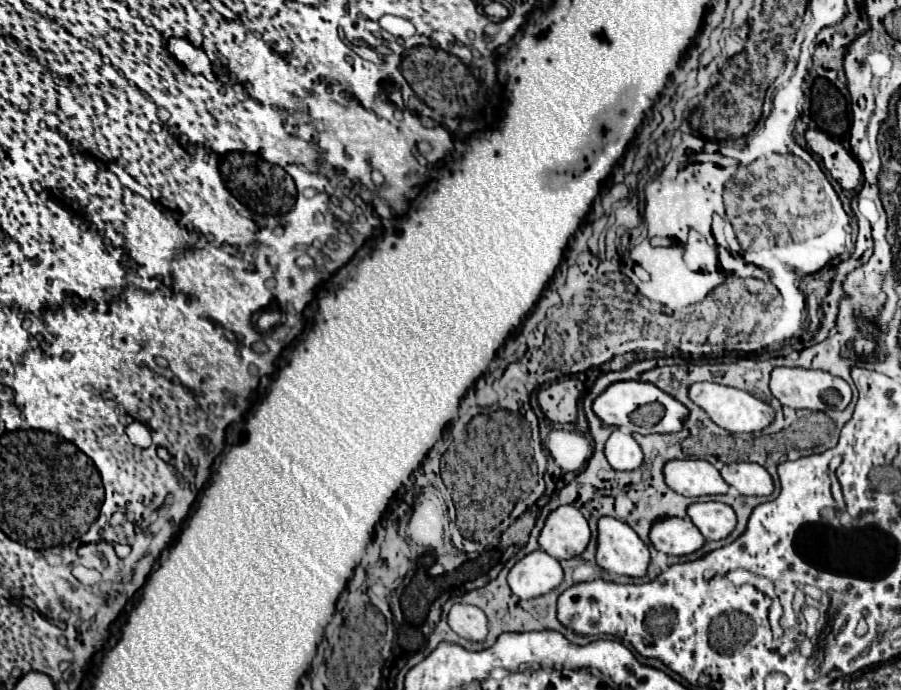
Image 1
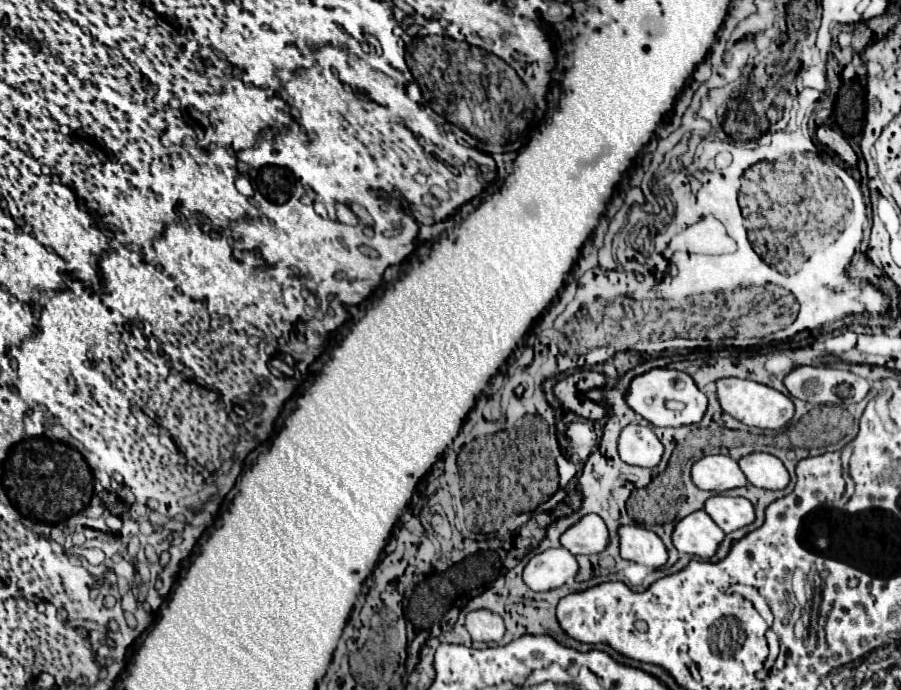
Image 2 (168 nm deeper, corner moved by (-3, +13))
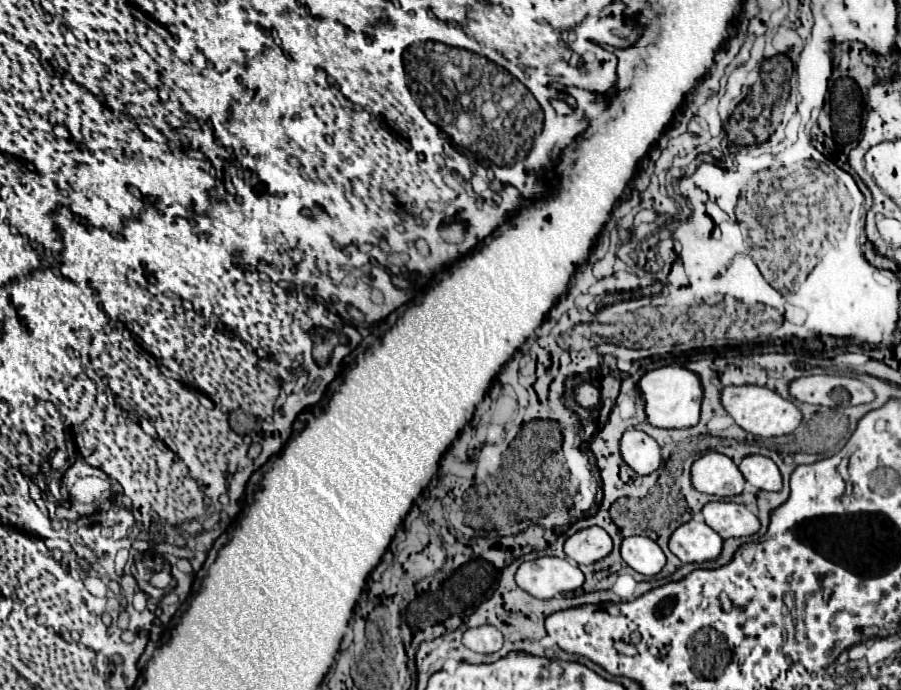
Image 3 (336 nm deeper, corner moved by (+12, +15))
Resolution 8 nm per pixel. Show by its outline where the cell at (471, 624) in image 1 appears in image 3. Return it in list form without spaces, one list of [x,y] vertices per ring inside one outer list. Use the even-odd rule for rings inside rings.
[[[493,625],[467,627],[463,631],[463,645],[479,653],[493,653],[501,649],[503,635],[499,629],[493,629]]]

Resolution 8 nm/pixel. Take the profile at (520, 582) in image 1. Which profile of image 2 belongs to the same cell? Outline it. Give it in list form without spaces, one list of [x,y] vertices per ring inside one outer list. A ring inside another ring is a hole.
[[[564,547],[548,549],[534,555],[524,567],[524,583],[532,591],[550,591],[562,587],[570,577],[578,575],[578,561]]]

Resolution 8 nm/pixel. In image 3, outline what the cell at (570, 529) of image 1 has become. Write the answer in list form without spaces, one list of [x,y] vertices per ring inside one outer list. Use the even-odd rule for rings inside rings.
[[[593,525],[593,527],[579,529],[571,537],[567,537],[563,551],[565,551],[567,559],[589,565],[589,563],[605,557],[611,551],[611,547],[613,547],[611,537],[601,527]]]

